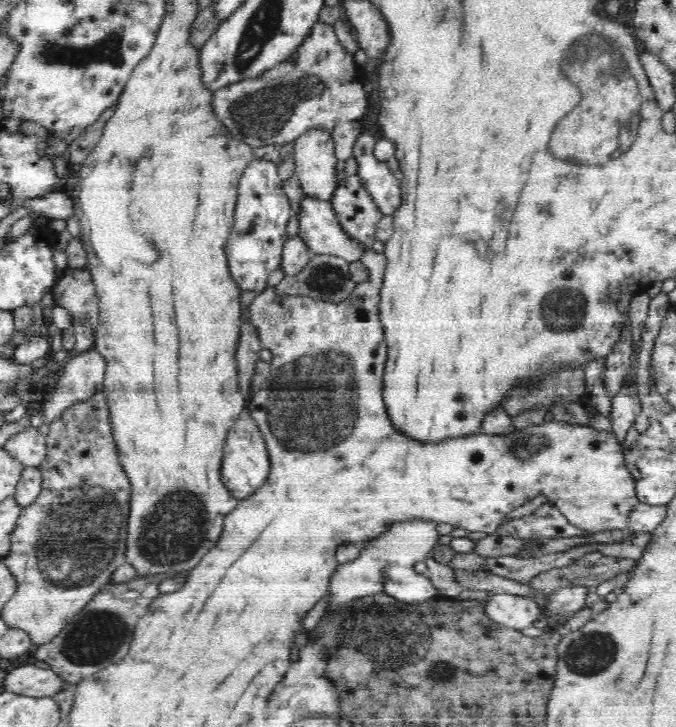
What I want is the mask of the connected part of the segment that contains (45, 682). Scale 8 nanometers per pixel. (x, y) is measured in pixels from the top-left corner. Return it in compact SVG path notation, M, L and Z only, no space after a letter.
M30 664L12 669L3 681L6 691L34 698L52 699L70 685L72 684L64 680L55 670L42 669Z

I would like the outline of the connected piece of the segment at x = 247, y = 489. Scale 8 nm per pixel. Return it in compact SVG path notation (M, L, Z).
M249 411L242 412L234 430L230 431L224 447L224 460L222 462L222 481L228 493L238 502L245 502L260 492L270 480L270 454L265 445L258 427L249 416Z

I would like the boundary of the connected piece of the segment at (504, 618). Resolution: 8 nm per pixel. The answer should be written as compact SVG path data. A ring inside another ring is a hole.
M494 593L483 602L482 608L491 622L516 631L531 626L540 615L540 606L530 595Z

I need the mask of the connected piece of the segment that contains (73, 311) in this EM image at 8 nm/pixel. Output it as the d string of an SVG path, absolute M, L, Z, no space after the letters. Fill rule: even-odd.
M67 266L58 278L56 293L54 302L68 310L73 324L95 330L99 325L99 310L95 307L97 294L88 269Z

